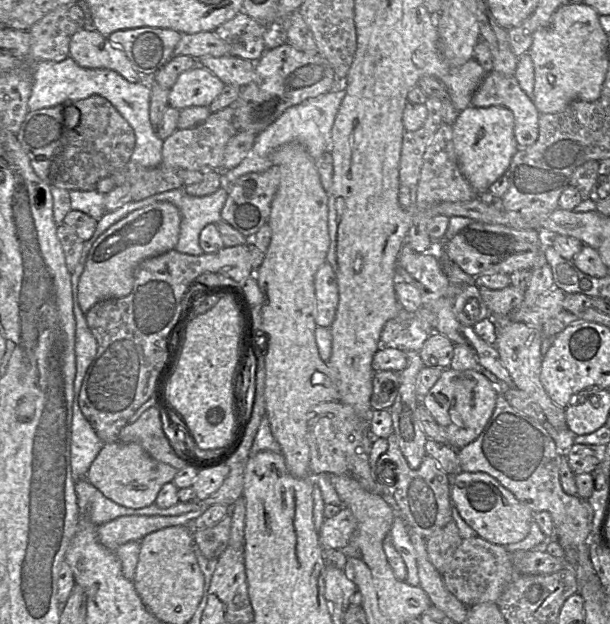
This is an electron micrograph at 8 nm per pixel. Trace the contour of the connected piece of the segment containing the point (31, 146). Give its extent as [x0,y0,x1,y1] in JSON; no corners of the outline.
[16,95,135,191]

